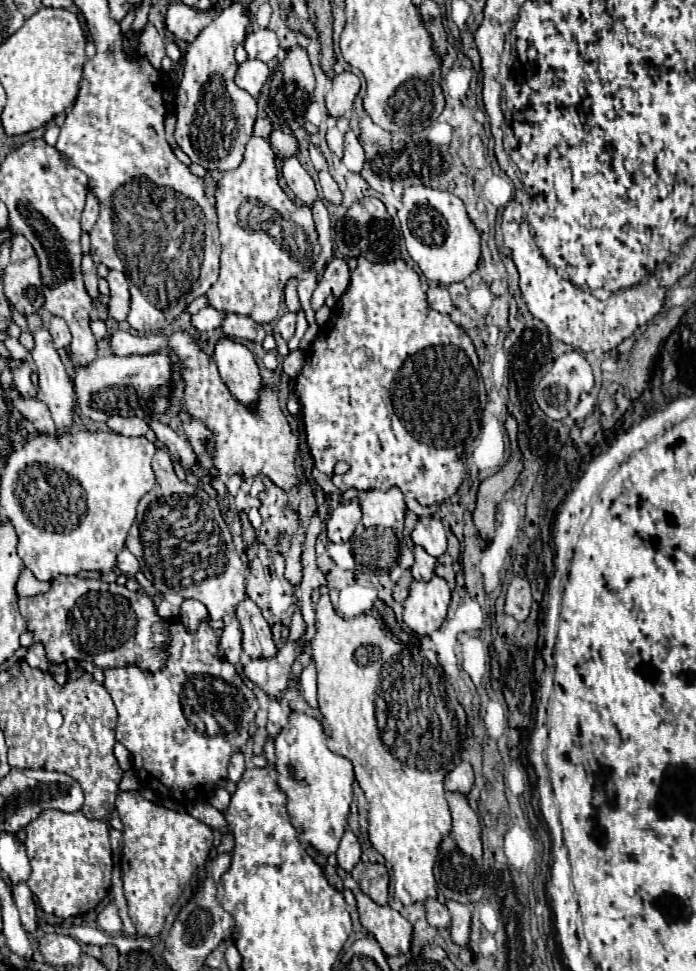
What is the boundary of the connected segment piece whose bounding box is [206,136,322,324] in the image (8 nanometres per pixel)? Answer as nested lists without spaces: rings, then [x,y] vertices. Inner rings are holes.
[[[260,136],[248,140],[242,164],[218,182],[216,210],[222,254],[218,282],[206,292],[210,306],[248,316],[256,324],[272,322],[278,316],[286,282],[310,270],[322,248],[310,208],[296,206],[280,188],[268,140]]]

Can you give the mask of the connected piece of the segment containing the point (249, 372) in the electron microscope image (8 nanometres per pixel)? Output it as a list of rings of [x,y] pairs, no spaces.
[[[220,338],[214,346],[212,358],[218,366],[220,378],[224,380],[232,396],[238,398],[242,404],[252,406],[262,388],[262,378],[252,352],[240,342]]]

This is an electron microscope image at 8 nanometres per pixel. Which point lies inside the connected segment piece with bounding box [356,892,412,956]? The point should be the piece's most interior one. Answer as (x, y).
(393, 932)

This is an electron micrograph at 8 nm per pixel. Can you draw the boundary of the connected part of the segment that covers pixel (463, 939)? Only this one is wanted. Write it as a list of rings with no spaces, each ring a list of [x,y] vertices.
[[[446,900],[446,908],[450,910],[452,924],[450,924],[450,936],[456,944],[466,946],[468,934],[470,934],[470,916],[472,910],[468,904],[458,904],[456,900]]]

